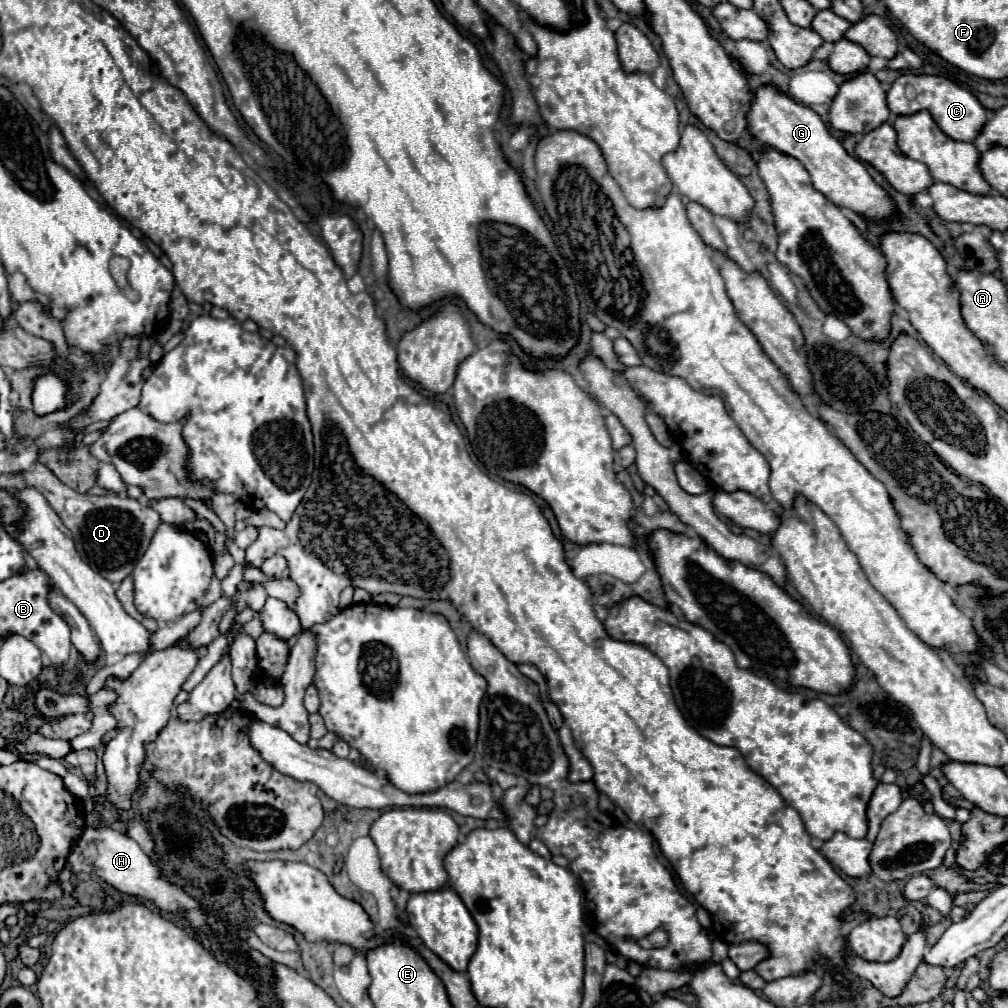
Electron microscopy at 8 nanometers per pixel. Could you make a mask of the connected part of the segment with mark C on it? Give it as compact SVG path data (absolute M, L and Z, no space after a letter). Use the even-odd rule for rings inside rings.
M912 73L900 75L888 89L888 107L892 115L910 115L926 109L932 113L938 127L956 141L974 141L976 133L980 133L986 121L986 109L970 91L938 75L912 75Z

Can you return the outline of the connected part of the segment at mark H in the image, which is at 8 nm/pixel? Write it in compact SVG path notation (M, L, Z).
M86 825L84 831L80 833L80 837L74 841L72 845L72 851L68 855L68 863L66 863L66 869L70 869L72 873L94 873L98 875L100 879L104 879L106 883L110 883L112 887L116 887L118 891L122 893L128 893L128 895L140 895L142 899L150 899L154 901L160 909L164 911L176 911L176 909L186 909L186 917L188 921L192 923L192 927L198 927L198 929L204 929L206 925L212 925L212 917L206 917L196 901L186 895L182 889L178 889L176 885L160 879L158 875L158 867L150 861L150 857L138 847L136 841L132 841L130 837L126 837L124 833L118 833L114 831L112 827L92 827L92 825Z

